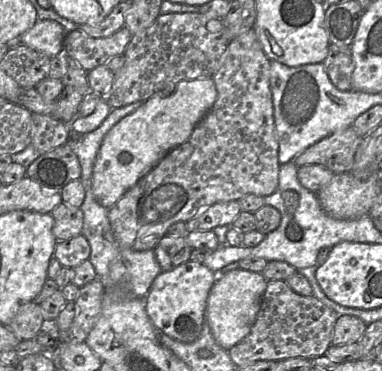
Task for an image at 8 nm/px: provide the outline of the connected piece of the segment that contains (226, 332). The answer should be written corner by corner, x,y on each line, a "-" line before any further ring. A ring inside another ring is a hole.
239,268
216,279
208,295
205,319
215,341
223,349
228,351
249,334
260,309
267,283
262,273

